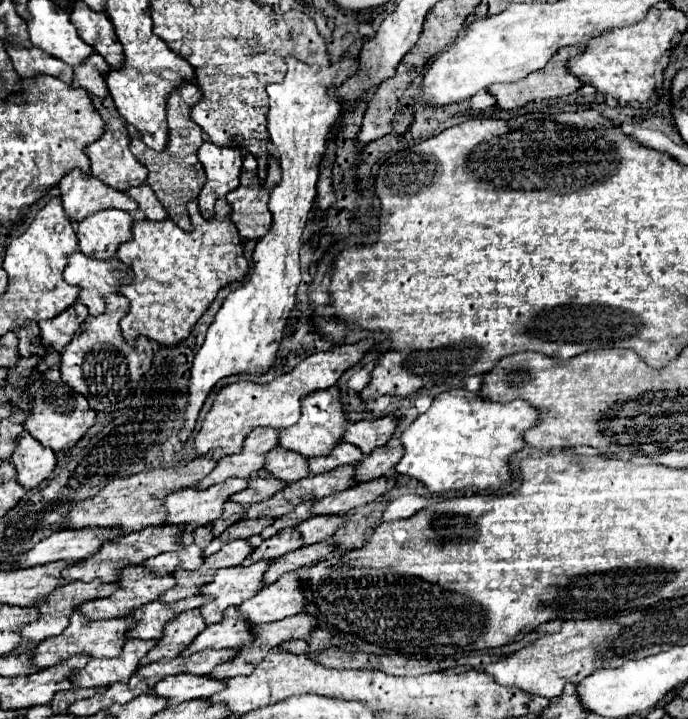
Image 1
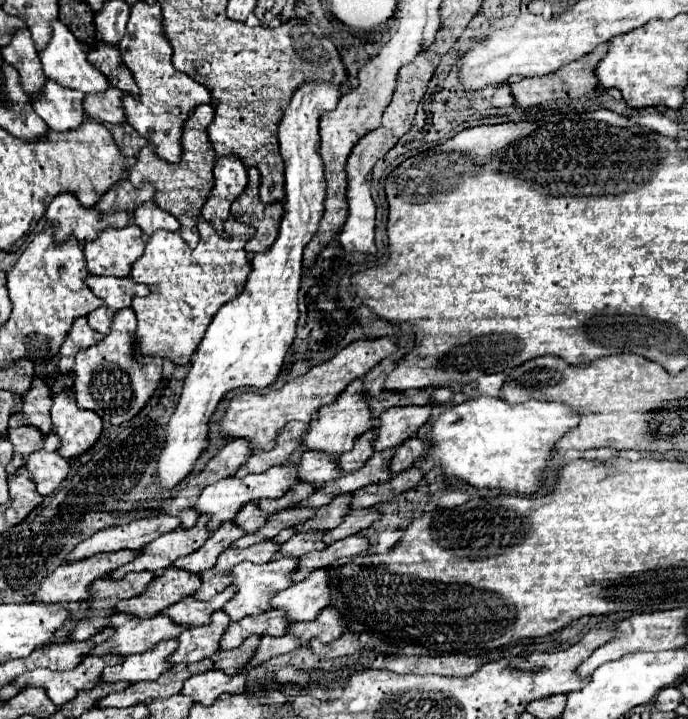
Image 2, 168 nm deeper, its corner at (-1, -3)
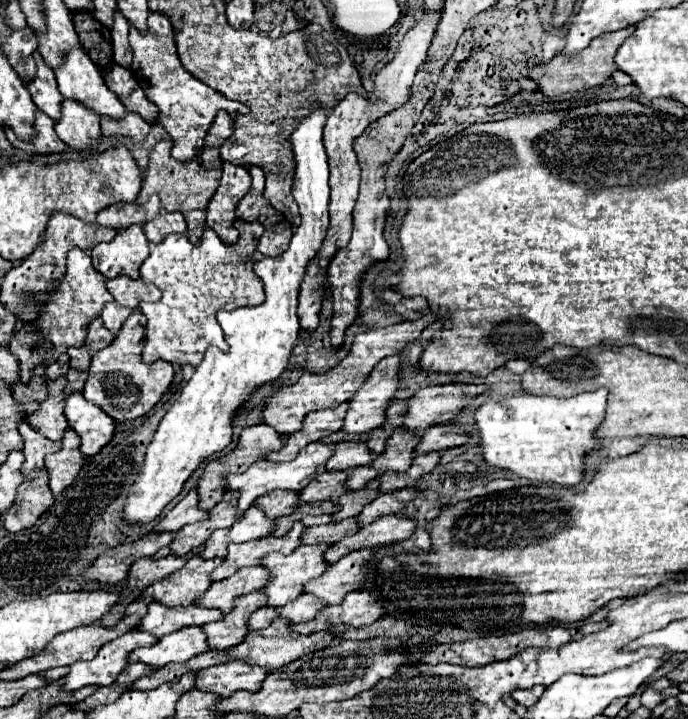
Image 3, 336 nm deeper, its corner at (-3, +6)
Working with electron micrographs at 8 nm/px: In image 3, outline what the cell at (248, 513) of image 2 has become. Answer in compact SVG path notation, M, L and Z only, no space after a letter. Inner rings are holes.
M269 492L261 496L261 500L255 500L255 506L273 520L289 516L299 506L299 492Z

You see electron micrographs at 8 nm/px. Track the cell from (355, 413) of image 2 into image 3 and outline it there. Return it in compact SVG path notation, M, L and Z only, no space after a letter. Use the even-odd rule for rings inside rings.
M389 356L373 368L369 380L357 390L349 402L349 412L345 416L345 432L371 432L385 422L385 410L395 398L399 384L401 356Z

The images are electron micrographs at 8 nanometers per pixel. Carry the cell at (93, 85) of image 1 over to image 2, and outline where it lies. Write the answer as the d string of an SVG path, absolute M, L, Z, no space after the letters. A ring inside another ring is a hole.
M109 87L103 93L85 95L83 109L95 121L101 121L101 123L123 123L125 121L125 113L123 113L123 105L121 105L121 93L123 91L119 91L117 87Z

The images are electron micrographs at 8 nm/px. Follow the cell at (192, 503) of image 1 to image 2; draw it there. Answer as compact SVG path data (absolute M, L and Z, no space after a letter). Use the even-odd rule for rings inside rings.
M271 467L265 473L257 473L257 475L245 475L243 479L221 479L213 485L207 485L201 493L201 497L195 503L195 511L199 515L209 515L209 523L207 523L207 531L215 531L221 523L225 521L233 521L235 513L249 501L257 501L263 497L279 497L283 495L283 491L287 491L295 481L299 481L295 477L295 467Z

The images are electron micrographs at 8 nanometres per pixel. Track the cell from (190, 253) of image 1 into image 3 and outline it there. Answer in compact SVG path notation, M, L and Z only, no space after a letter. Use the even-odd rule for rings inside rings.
M235 220L235 228L239 230L239 240L231 246L221 242L221 238L211 228L207 228L203 232L201 244L197 246L191 244L185 234L171 234L161 244L155 244L151 248L149 258L141 266L141 280L155 284L163 292L163 298L157 304L139 306L141 312L147 316L147 338L142 353L143 361L153 363L161 358L165 362L179 364L179 366L185 366L185 364L199 366L209 346L217 346L221 350L227 348L223 340L223 330L215 318L217 312L221 308L235 310L243 306L259 306L265 300L263 282L255 276L253 262L249 262L251 254L257 250L257 232L263 232L263 226L259 222Z

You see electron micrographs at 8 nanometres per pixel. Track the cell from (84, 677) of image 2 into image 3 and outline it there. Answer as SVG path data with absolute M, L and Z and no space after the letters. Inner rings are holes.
M133 630L125 636L119 636L117 640L105 644L97 656L89 662L77 662L71 664L69 674L65 676L67 684L65 690L77 690L83 686L109 686L117 680L117 676L127 668L127 658L135 648L143 648L143 646L153 646L157 644L159 638L149 634L149 632L141 632L141 630Z

